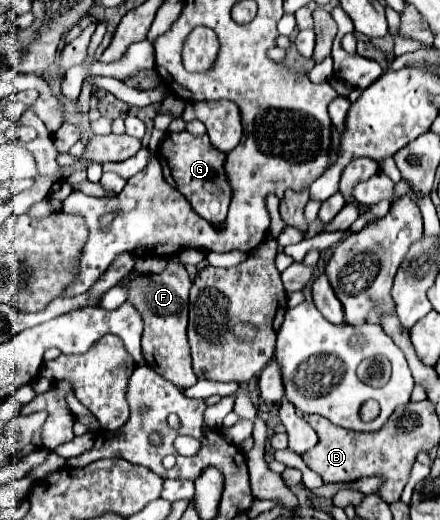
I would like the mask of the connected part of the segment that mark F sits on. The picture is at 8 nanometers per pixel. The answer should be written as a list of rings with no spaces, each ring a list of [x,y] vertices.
[[[172,263],[162,275],[152,277],[136,277],[128,285],[128,301],[134,307],[140,307],[144,317],[144,335],[142,335],[142,355],[146,363],[158,371],[164,379],[174,383],[176,387],[190,387],[196,383],[196,375],[190,365],[190,347],[186,339],[186,323],[188,323],[188,291],[192,281],[182,263]]]

